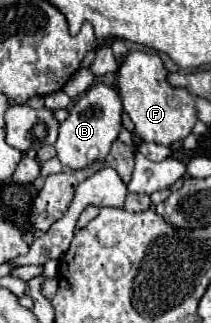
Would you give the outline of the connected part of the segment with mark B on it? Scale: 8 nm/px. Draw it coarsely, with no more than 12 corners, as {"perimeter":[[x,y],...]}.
{"perimeter":[[91,85],[59,125],[61,165],[103,161],[119,137],[121,99]]}

